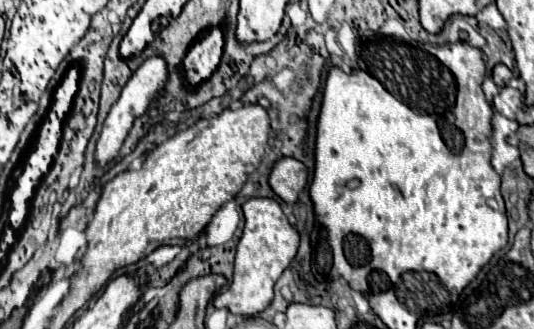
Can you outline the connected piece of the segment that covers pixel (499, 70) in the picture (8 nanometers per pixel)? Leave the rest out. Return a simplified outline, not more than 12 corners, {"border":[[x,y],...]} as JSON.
{"border":[[501,63],[493,67],[493,81],[505,87],[513,77],[511,69]]}

